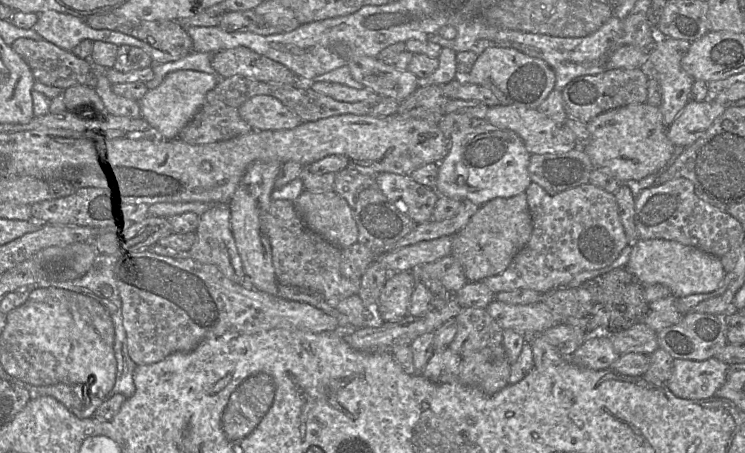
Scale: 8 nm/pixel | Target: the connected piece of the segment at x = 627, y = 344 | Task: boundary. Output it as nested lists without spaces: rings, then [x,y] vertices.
[[[643,322],[629,329],[610,333],[609,337],[619,355],[628,353],[650,355],[659,348],[657,332]]]

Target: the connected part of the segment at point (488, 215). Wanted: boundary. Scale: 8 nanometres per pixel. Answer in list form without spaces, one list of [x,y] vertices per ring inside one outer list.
[[[526,192],[510,198],[495,198],[479,206],[469,222],[453,236],[451,255],[459,261],[469,282],[479,282],[505,271],[513,258],[529,241],[532,230],[533,224]]]

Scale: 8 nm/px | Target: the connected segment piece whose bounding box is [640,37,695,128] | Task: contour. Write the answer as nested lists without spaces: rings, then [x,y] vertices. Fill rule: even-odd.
[[[663,37],[652,47],[647,60],[640,67],[648,79],[656,80],[661,86],[662,101],[659,109],[667,128],[690,101],[690,92],[695,80],[681,66],[681,61],[689,48],[688,41]]]

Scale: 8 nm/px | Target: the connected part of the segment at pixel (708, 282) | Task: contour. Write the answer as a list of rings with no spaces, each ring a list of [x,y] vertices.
[[[642,239],[632,246],[627,268],[645,285],[663,284],[675,297],[716,290],[726,272],[720,258],[674,240]]]

